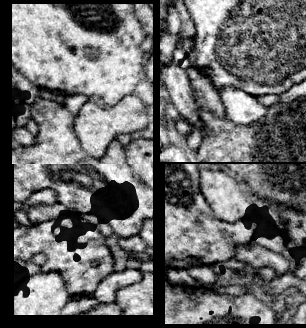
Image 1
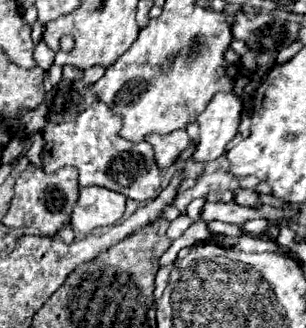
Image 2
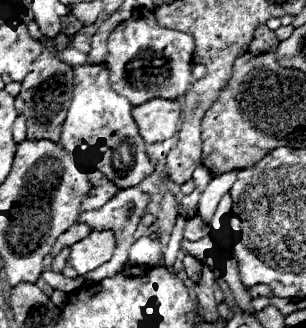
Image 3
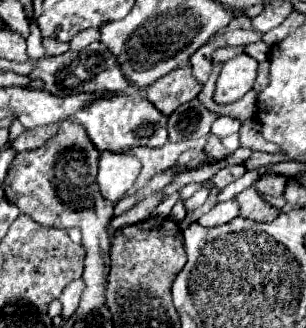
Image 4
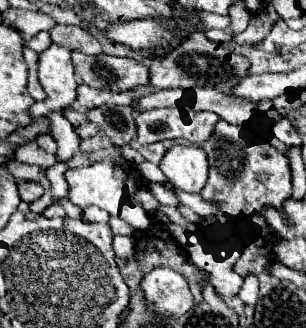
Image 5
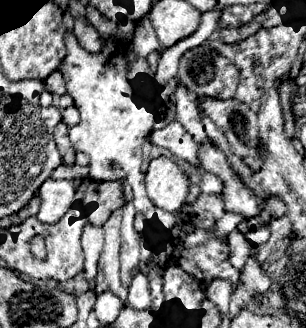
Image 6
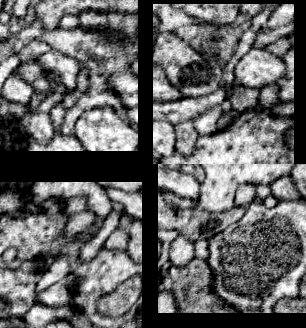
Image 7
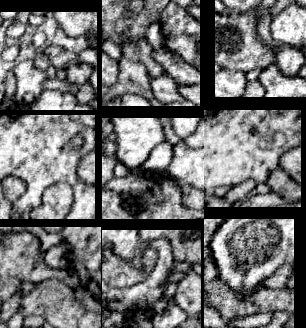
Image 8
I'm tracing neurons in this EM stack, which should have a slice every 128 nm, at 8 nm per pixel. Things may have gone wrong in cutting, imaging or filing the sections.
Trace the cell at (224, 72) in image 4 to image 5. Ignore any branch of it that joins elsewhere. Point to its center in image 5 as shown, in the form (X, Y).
(55, 73)

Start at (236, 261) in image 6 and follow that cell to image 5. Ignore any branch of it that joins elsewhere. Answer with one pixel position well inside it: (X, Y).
(297, 172)

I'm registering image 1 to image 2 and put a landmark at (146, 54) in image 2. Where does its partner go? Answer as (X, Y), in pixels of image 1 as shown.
(66, 195)

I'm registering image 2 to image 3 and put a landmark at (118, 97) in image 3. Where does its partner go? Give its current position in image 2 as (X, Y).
(81, 167)

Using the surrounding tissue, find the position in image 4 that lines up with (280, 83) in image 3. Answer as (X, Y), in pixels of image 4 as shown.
(108, 309)

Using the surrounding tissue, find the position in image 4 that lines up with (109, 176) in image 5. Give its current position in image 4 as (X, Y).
(196, 176)

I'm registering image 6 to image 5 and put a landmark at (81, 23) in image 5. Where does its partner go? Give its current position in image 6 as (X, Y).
(240, 29)

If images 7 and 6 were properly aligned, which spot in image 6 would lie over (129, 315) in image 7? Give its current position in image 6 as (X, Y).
(52, 248)

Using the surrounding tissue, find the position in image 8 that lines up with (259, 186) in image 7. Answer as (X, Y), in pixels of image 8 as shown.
(251, 172)

